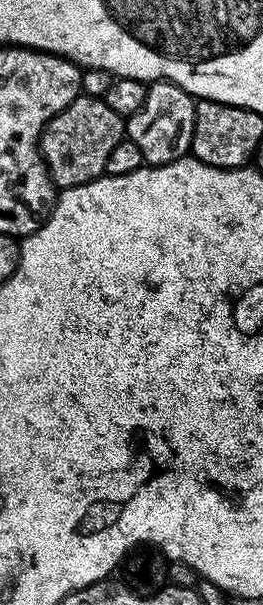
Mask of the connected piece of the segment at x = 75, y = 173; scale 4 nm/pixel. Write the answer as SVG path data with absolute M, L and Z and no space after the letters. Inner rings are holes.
M80 94L57 117L53 117L43 127L43 135L39 138L39 152L43 154L43 162L47 164L47 172L56 188L76 187L82 183L91 183L105 172L105 161L109 161L109 153L125 138L124 116L113 113L105 101L94 99L85 94Z

